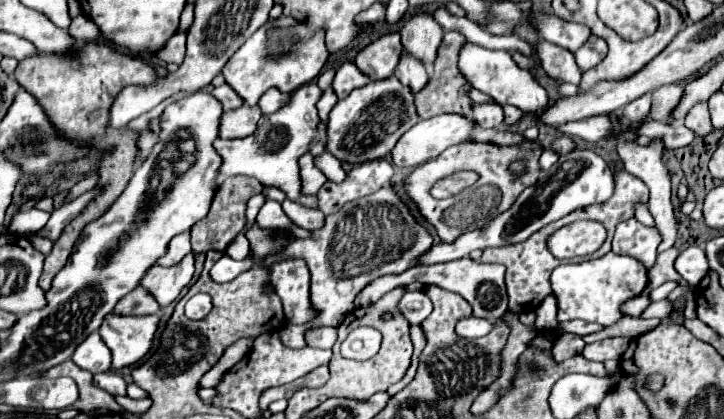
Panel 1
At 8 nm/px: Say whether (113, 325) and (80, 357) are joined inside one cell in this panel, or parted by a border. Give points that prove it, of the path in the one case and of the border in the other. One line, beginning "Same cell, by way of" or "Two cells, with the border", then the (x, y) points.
Two cells, with the border (99, 331), (100, 336), (104, 341), (104, 344), (106, 344), (106, 346), (108, 346), (108, 348), (110, 349), (112, 355), (112, 370)

